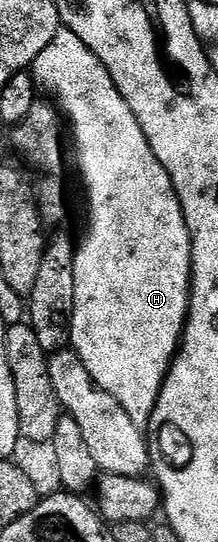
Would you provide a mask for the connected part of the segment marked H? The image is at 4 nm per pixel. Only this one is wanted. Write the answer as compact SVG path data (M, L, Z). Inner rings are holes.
M61 29L59 33L54 37L54 41L50 41L50 45L46 45L46 49L42 49L42 53L36 59L34 64L35 76L39 79L44 87L53 95L51 98L58 104L59 110L62 112L63 118L70 124L70 139L76 142L76 163L80 166L80 175L84 178L84 187L88 190L88 236L84 239L84 244L81 245L80 251L78 247L78 254L74 259L74 274L76 277L76 309L74 312L74 318L76 318L76 328L71 328L70 331L70 343L76 346L75 352L78 354L79 362L83 363L88 370L88 374L91 375L92 379L99 384L103 391L108 391L119 403L124 406L126 413L133 417L141 417L140 415L148 415L157 410L160 393L164 389L165 380L168 378L169 372L172 370L174 360L177 358L178 352L182 347L182 340L186 334L186 324L190 314L190 296L194 291L194 236L192 229L188 221L188 216L184 213L184 204L180 202L180 197L176 189L175 183L172 182L172 176L168 174L168 170L165 169L163 163L160 162L160 158L156 156L155 151L152 150L152 144L148 142L148 135L144 131L144 127L140 124L140 121L136 114L132 111L132 107L126 100L124 100L124 94L121 93L119 88L116 87L116 80L113 79L111 71L101 63L100 59L93 51L84 44L84 38L80 36L75 30L68 31L68 29Z

